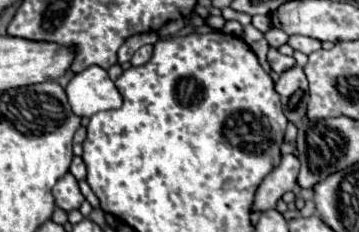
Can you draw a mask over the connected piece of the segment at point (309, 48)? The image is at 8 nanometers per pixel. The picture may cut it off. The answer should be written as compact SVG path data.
M290 36L288 44L294 48L294 50L300 50L304 54L312 54L316 50L322 48L322 42L316 40L316 38L308 38L308 36Z

